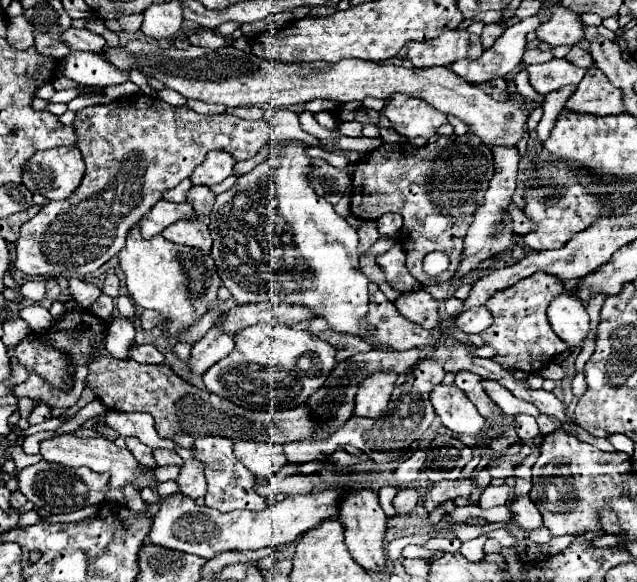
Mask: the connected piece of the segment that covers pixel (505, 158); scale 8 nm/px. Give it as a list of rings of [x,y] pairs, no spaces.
[[[492,147],[492,155],[494,155],[494,175],[490,179],[490,187],[484,195],[484,205],[474,213],[474,221],[468,229],[468,235],[464,239],[466,249],[464,249],[464,257],[460,263],[460,269],[456,271],[456,277],[460,277],[460,273],[470,273],[474,269],[474,265],[478,265],[480,261],[484,261],[484,257],[490,257],[492,253],[500,253],[506,251],[512,245],[512,219],[510,215],[504,211],[508,207],[508,203],[512,201],[512,193],[516,189],[516,171],[518,171],[518,149],[516,147]]]

